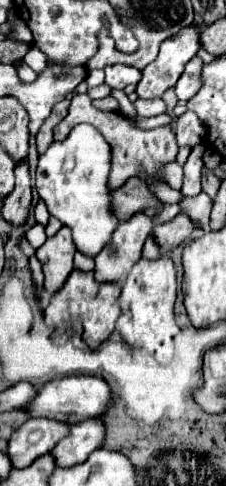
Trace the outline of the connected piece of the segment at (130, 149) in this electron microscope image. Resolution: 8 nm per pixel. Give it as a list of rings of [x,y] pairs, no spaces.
[[[73,95],[69,113],[67,117],[53,129],[55,141],[65,141],[65,137],[71,133],[71,129],[79,123],[89,123],[101,131],[105,141],[111,145],[111,155],[113,155],[113,167],[111,167],[111,177],[109,177],[109,187],[119,189],[125,185],[127,179],[139,177],[147,183],[155,181],[165,181],[163,179],[163,167],[171,161],[175,161],[179,145],[175,139],[175,129],[171,125],[165,127],[155,127],[155,129],[139,129],[135,127],[129,117],[125,117],[121,111],[101,111],[93,107],[91,97],[85,95]]]

